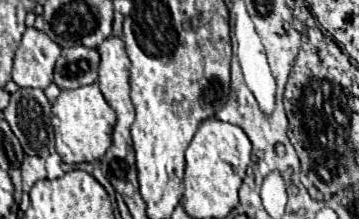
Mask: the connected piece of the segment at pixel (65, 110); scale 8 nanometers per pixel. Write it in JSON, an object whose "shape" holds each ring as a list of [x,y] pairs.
{"shape":[[[96,83],[78,89],[62,89],[52,105],[52,127],[56,135],[56,151],[64,163],[76,165],[100,159],[112,143],[112,129],[116,123],[114,109],[104,101]]]}

